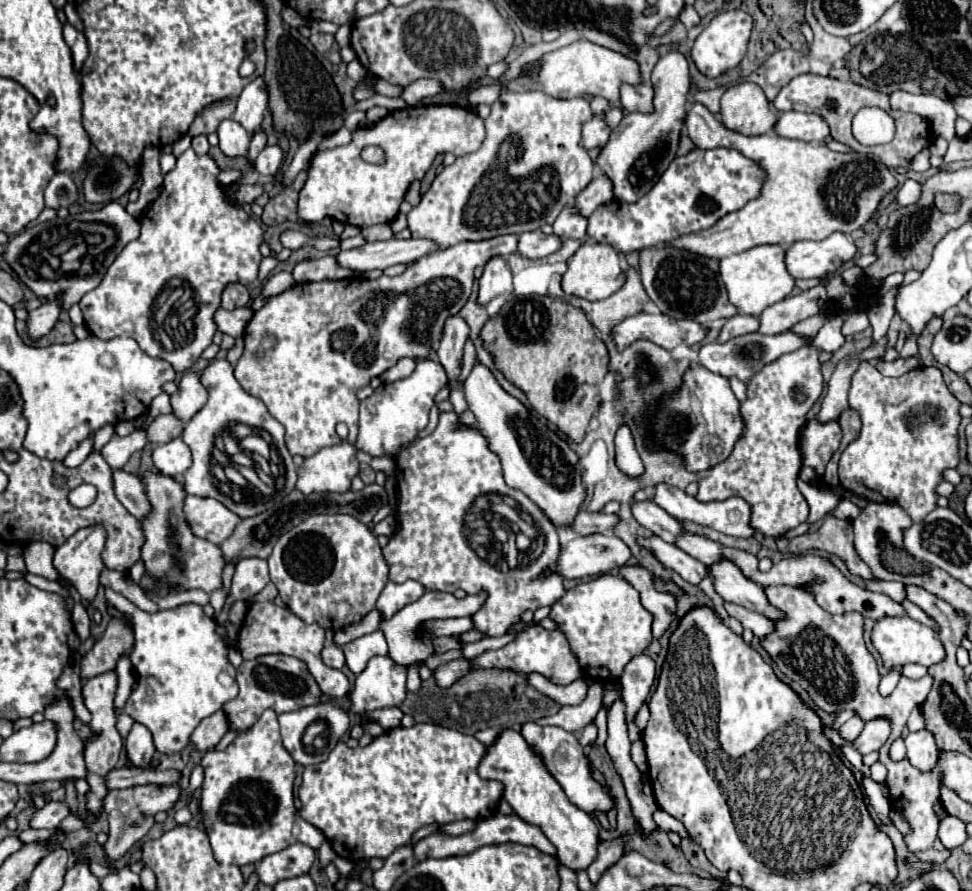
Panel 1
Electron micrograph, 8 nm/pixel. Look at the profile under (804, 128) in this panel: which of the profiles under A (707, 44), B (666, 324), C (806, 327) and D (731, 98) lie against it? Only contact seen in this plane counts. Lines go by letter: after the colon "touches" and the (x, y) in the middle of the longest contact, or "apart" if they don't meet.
A: apart
B: apart
C: apart
D: touches (776, 121)

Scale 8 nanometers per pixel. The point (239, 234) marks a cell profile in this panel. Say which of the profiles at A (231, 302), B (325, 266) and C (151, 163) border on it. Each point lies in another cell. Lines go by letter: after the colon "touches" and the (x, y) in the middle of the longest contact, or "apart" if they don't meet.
A: touches (226, 286)
B: apart
C: touches (154, 197)

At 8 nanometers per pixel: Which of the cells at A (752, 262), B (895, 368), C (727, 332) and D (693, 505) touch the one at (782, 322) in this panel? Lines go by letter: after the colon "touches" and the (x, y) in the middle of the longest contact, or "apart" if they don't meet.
A: touches (773, 304)
B: apart
C: touches (759, 323)
D: apart

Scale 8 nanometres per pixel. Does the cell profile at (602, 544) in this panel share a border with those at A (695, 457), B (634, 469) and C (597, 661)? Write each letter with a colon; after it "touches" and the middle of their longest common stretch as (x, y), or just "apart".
A: apart
B: apart
C: touches (596, 575)

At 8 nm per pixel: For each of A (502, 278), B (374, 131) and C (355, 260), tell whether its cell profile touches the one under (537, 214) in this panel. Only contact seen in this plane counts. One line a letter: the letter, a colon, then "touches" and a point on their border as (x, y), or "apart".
A: apart
B: touches (480, 145)
C: touches (426, 238)

